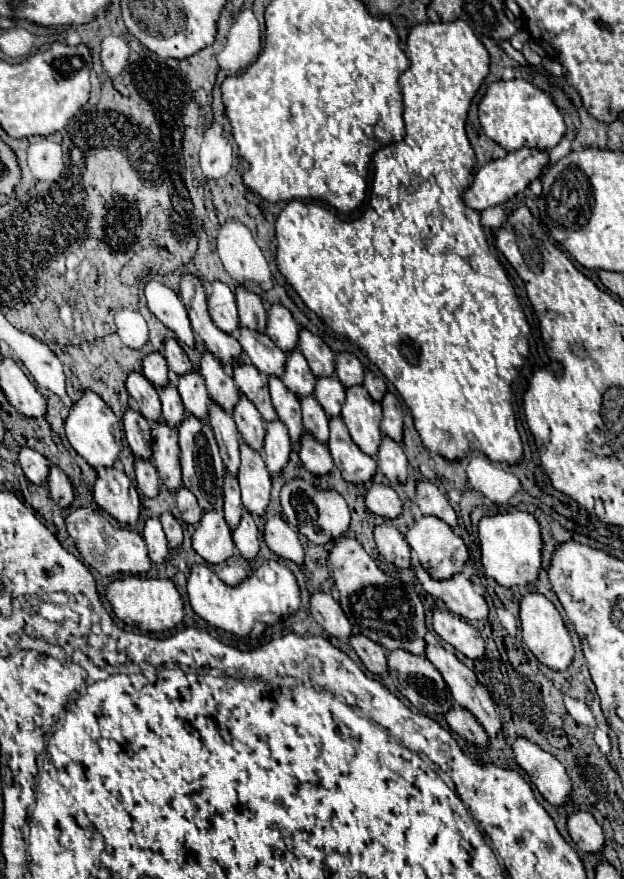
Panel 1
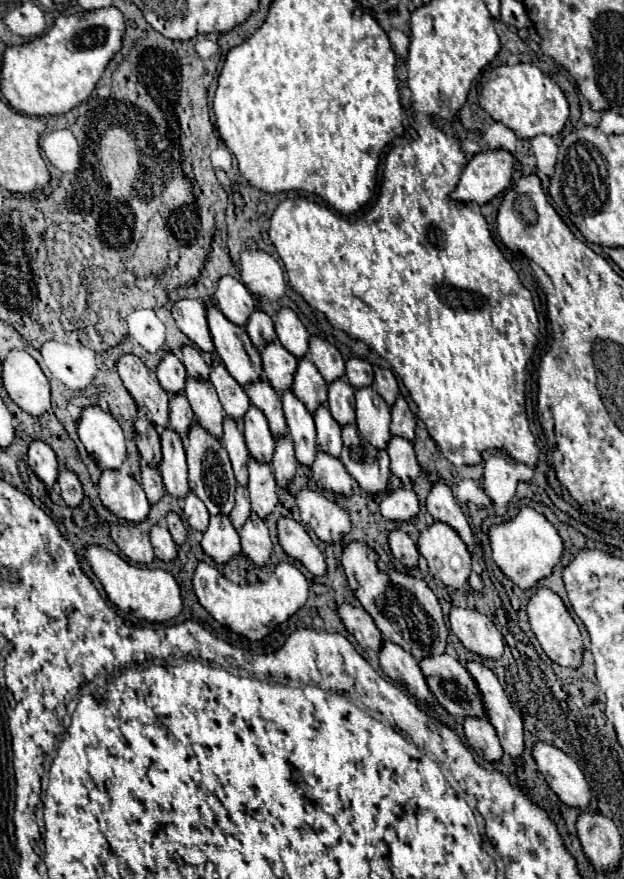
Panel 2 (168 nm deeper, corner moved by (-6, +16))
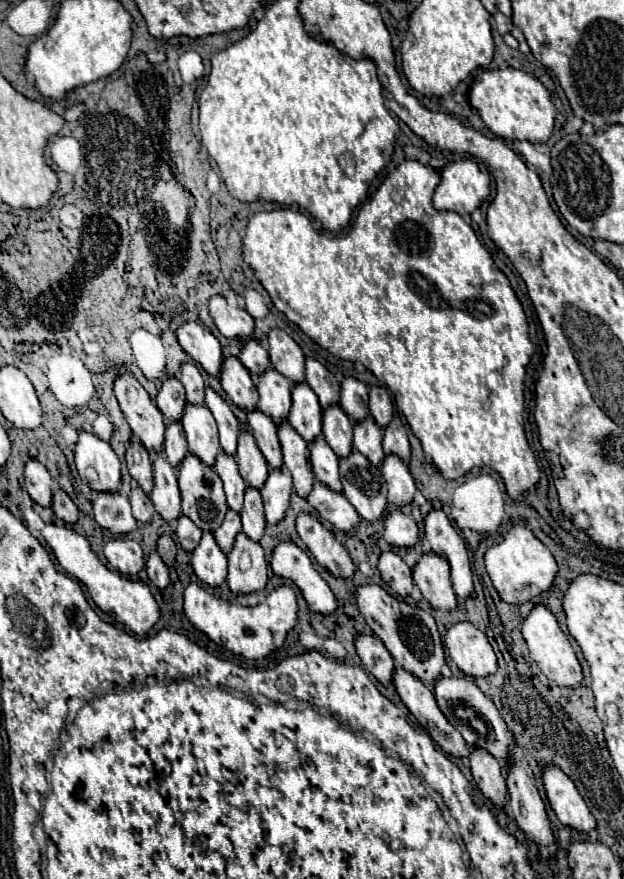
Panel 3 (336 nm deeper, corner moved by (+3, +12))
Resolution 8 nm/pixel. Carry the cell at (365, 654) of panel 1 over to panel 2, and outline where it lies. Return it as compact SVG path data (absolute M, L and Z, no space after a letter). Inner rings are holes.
M385 640L379 650L379 664L381 664L381 670L385 672L385 676L389 676L395 684L405 686L415 698L421 698L427 704L435 702L433 694L429 692L429 688L425 684L425 678L419 670L417 660L411 654L407 654L403 648Z

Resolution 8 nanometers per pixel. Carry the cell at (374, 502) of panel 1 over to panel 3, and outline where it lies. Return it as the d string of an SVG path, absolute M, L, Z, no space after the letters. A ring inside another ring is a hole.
M394 510L386 518L384 540L396 548L414 548L418 544L418 526L410 516Z

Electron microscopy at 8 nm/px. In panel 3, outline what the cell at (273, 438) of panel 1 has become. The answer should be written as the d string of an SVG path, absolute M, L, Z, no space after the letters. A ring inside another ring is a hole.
M286 468L270 470L268 480L260 492L264 500L266 522L278 524L280 520L284 520L286 510L290 508L290 496L292 496L292 476L286 472Z

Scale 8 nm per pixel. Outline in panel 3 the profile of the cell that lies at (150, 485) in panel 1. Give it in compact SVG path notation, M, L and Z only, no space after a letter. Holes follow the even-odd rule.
M132 486L132 492L130 492L130 506L132 506L134 518L136 518L140 524L148 524L150 518L154 516L154 506L152 506L150 498L148 498L138 486Z

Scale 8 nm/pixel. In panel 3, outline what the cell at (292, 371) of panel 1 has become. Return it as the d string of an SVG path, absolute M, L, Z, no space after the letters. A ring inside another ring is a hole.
M296 384L292 388L292 410L288 416L290 426L312 444L322 434L322 408L316 394L308 384Z

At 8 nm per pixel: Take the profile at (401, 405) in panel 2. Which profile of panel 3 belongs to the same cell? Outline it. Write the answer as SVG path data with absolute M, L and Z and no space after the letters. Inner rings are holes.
M398 416L392 418L388 428L384 428L384 452L396 454L402 462L410 462L410 442L406 436L406 428Z

